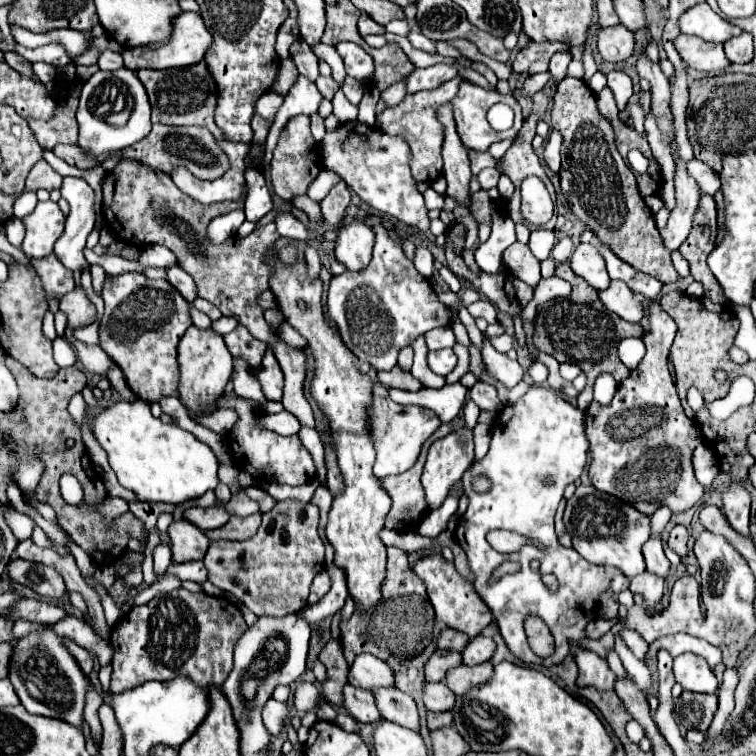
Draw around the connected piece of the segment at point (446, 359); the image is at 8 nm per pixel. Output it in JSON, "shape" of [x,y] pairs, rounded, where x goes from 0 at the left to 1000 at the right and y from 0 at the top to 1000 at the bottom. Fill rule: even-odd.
{"shape":[[[581,462],[581,464],[567,464],[565,470],[565,480],[567,488],[578,496],[591,496],[602,488],[604,483],[604,470],[599,467],[599,462]]]}

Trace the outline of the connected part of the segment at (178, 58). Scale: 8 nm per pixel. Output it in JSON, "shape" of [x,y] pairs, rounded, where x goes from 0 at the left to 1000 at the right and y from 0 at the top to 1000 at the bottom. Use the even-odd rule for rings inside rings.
{"shape":[[[239,17],[239,20],[231,25],[231,33],[229,33],[229,44],[226,44],[224,57],[210,60],[210,62],[204,66],[196,63],[196,61],[165,65],[165,67],[163,67],[163,78],[165,78],[165,89],[173,91],[173,94],[181,94],[181,91],[247,89],[247,86],[258,86],[258,83],[269,81],[269,75],[271,75],[274,65],[279,62],[279,57],[282,57],[282,49],[279,49],[279,44],[274,41],[274,36],[269,33],[266,20],[263,20],[263,17]]]}

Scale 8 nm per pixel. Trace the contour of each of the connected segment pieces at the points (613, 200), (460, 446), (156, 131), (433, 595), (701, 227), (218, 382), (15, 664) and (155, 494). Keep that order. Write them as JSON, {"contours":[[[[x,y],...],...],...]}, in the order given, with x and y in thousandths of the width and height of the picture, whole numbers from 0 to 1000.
{"contours":[[[[747,102],[737,112],[729,144],[729,168],[745,179],[739,226],[742,253],[761,287],[771,292],[821,345],[872,369],[874,374],[893,374],[898,364],[888,348],[888,335],[877,329],[864,282],[845,258],[840,231],[816,200],[811,168],[792,149],[787,123],[774,112],[774,107]]],[[[618,565],[597,570],[591,578],[578,581],[578,586],[573,586],[567,591],[565,612],[562,612],[562,620],[560,620],[560,628],[557,628],[557,639],[560,639],[560,647],[562,647],[562,655],[565,655],[565,663],[567,663],[570,673],[583,671],[583,665],[589,663],[597,642],[602,642],[610,634],[610,628],[623,618],[626,607],[628,607],[626,573]]],[[[208,163],[189,187],[181,187],[168,197],[155,200],[155,205],[160,205],[163,210],[181,210],[218,229],[226,229],[229,221],[234,218],[245,218],[261,237],[276,237],[276,239],[292,234],[303,221],[303,210],[298,210],[298,202],[290,197],[282,179],[271,168],[221,168]]],[[[567,734],[557,737],[552,747],[546,747],[546,755],[562,769],[567,795],[573,798],[575,813],[581,821],[586,821],[591,829],[618,837],[623,845],[631,843],[647,824],[649,824],[649,808],[647,803],[631,790],[631,782],[620,769],[615,769],[597,745],[591,745],[583,734]]],[[[927,258],[925,274],[917,284],[917,303],[914,303],[911,313],[903,319],[903,324],[898,327],[898,332],[911,345],[917,369],[930,374],[931,392],[938,393],[943,401],[956,403],[956,401],[962,401],[962,396],[954,388],[951,372],[943,366],[943,361],[935,351],[935,337],[946,327],[946,313],[948,313],[946,266],[938,258]]],[[[253,430],[237,451],[234,478],[237,478],[237,488],[239,488],[237,520],[239,520],[242,536],[253,546],[279,546],[284,528],[295,522],[298,509],[308,491],[308,472],[303,467],[303,462],[298,459],[295,446],[290,440],[284,440],[282,435],[263,435],[263,433]]],[[[60,832],[54,837],[41,837],[25,845],[25,853],[17,858],[17,874],[12,882],[12,898],[38,943],[62,946],[83,951],[94,959],[107,962],[110,935],[112,935],[112,914],[115,896],[104,885],[102,874],[97,874],[94,864],[86,861],[83,845],[70,837],[70,832]]],[[[157,530],[123,557],[123,573],[144,602],[144,615],[157,639],[176,649],[184,663],[213,663],[237,668],[271,655],[290,642],[290,610],[279,591],[237,562],[221,562],[200,549],[189,530]]]]}

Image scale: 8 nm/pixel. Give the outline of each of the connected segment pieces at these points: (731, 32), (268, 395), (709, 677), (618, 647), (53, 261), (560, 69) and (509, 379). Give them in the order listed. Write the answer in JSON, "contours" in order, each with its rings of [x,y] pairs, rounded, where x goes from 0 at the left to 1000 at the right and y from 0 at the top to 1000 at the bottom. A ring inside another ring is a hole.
{"contours":[[[[925,4],[911,15],[906,15],[898,25],[898,36],[901,36],[901,44],[922,46],[943,57],[959,57],[962,52],[980,46],[978,36],[954,25],[935,4]]],[[[353,459],[353,467],[351,467],[343,488],[337,491],[337,499],[345,507],[351,528],[356,528],[356,530],[372,530],[374,493],[372,493],[372,485],[366,483],[366,475],[364,475],[358,459]]],[[[903,864],[890,874],[890,890],[896,903],[909,914],[922,917],[946,917],[948,914],[948,896],[940,890],[940,882],[917,864]]],[[[813,837],[813,861],[816,861],[816,866],[821,869],[821,877],[824,877],[824,882],[827,882],[827,888],[837,896],[837,901],[843,903],[843,909],[853,917],[853,919],[858,919],[861,917],[861,890],[858,890],[858,885],[856,885],[856,880],[848,874],[848,872],[843,872],[832,858],[829,858],[829,853],[827,853],[827,848],[821,845],[821,840],[819,837]]],[[[67,335],[65,340],[54,340],[54,343],[44,343],[41,351],[46,353],[46,358],[52,361],[60,388],[62,390],[73,390],[73,393],[83,393],[86,388],[97,385],[97,369],[94,369],[94,358],[73,340],[73,335]]],[[[734,70],[729,83],[726,83],[726,97],[729,97],[729,107],[731,110],[739,110],[747,97],[750,97],[750,86],[755,81],[755,73],[753,70]]],[[[639,446],[639,462],[636,462],[636,470],[639,470],[639,480],[642,480],[642,488],[649,499],[655,499],[657,504],[663,504],[668,512],[681,512],[689,501],[692,501],[692,488],[684,478],[676,478],[671,475],[671,470],[660,467],[644,446]]]]}

